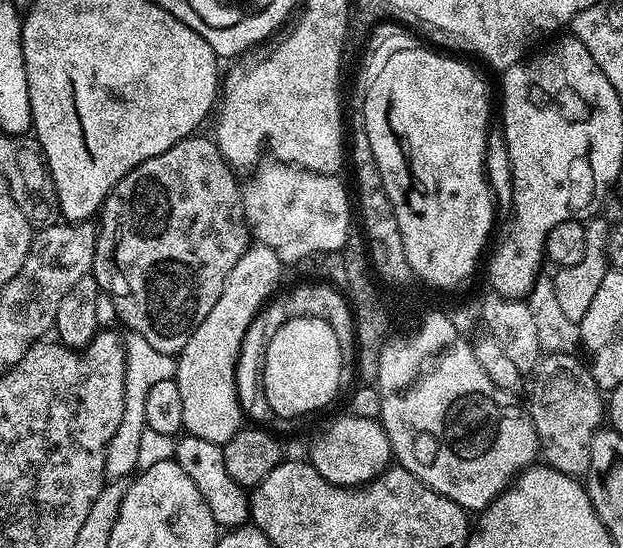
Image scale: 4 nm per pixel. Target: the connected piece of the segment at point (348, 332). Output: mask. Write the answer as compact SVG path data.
M323 285L325 287L299 287L292 295L283 295L272 298L262 309L255 314L255 322L245 329L245 337L241 341L239 350L239 364L235 366L235 384L239 386L239 403L242 405L244 412L251 415L252 420L263 421L266 415L269 415L269 408L263 397L263 385L261 376L263 373L263 355L267 352L268 336L263 335L259 326L261 323L271 323L272 328L289 322L290 319L296 319L299 315L317 315L324 319L337 333L337 341L341 345L341 357L343 358L344 368L351 369L357 363L357 346L355 338L355 318L352 315L351 305L345 299L335 299L340 289L335 285Z

